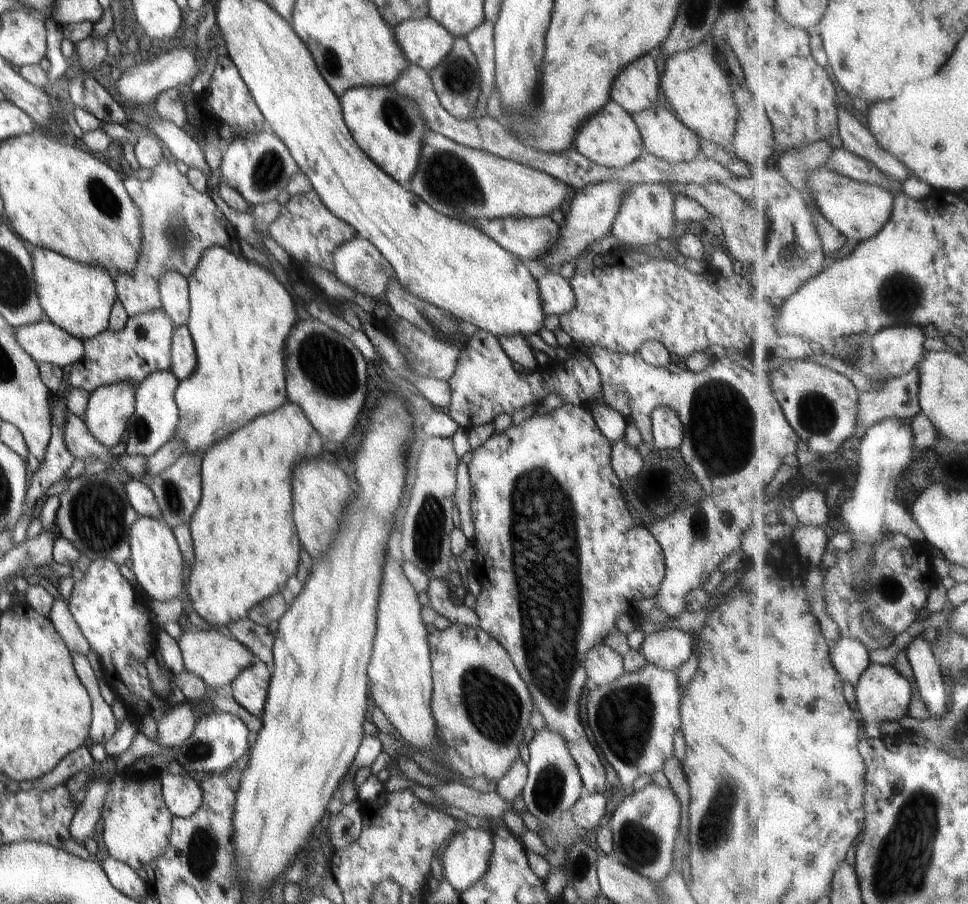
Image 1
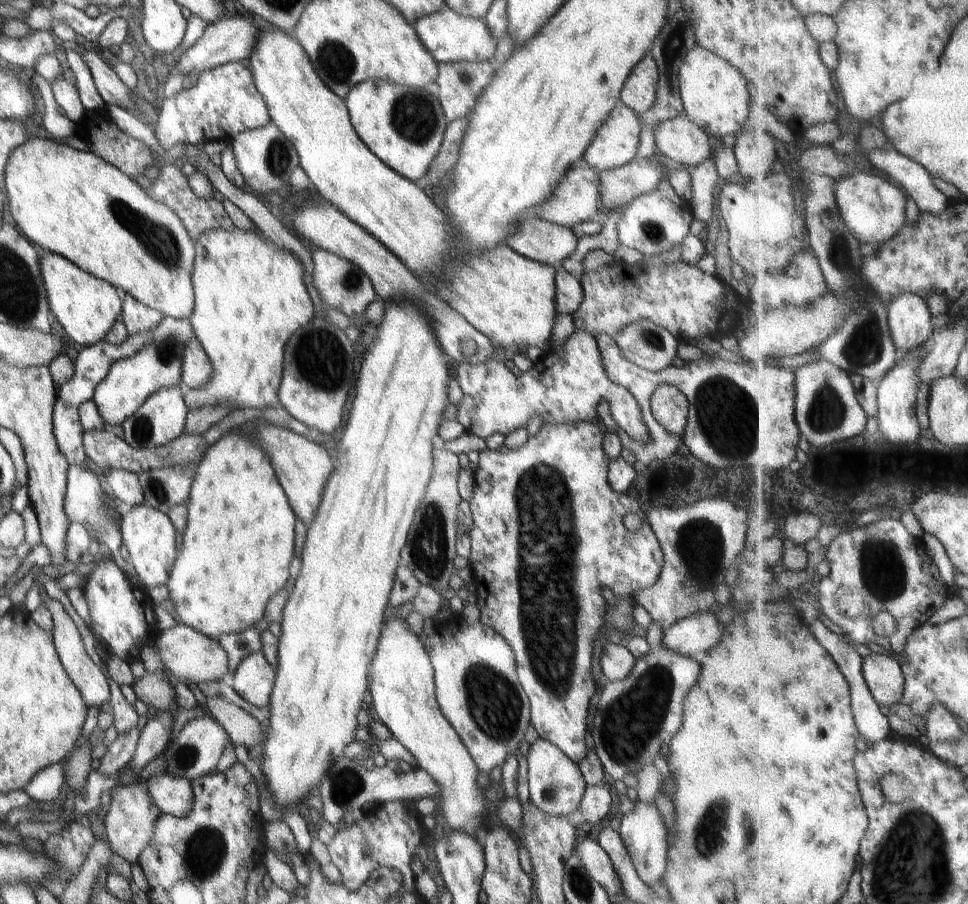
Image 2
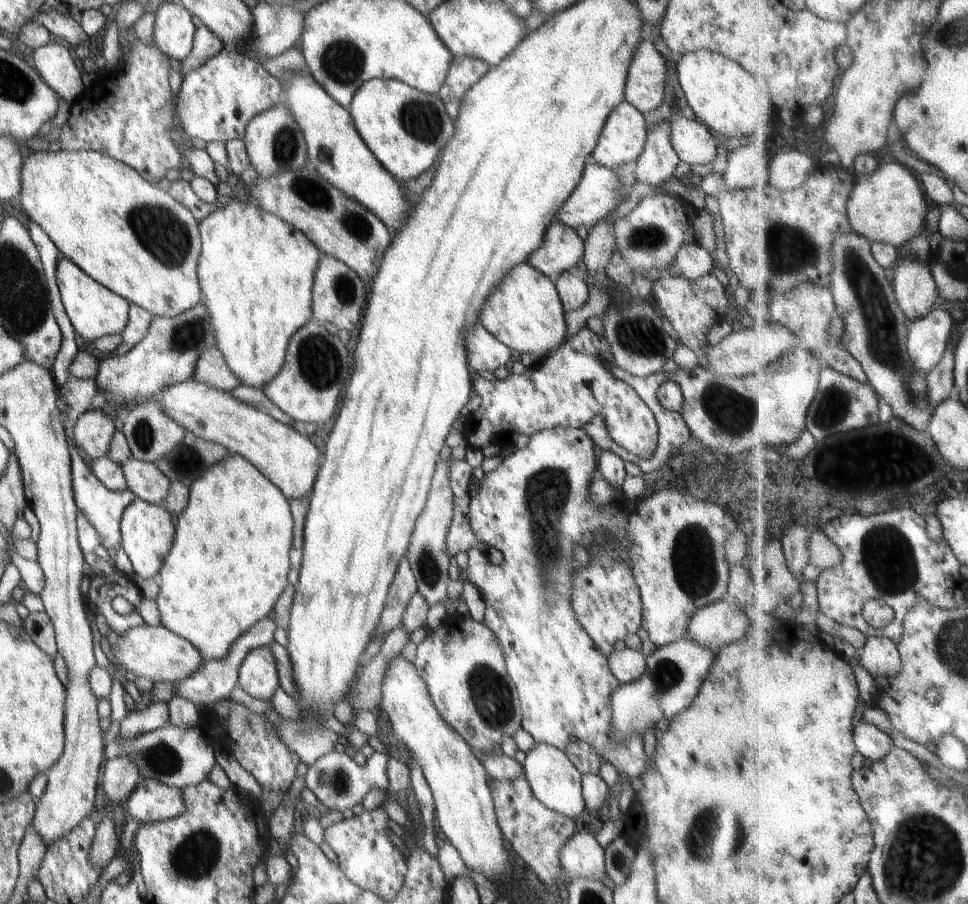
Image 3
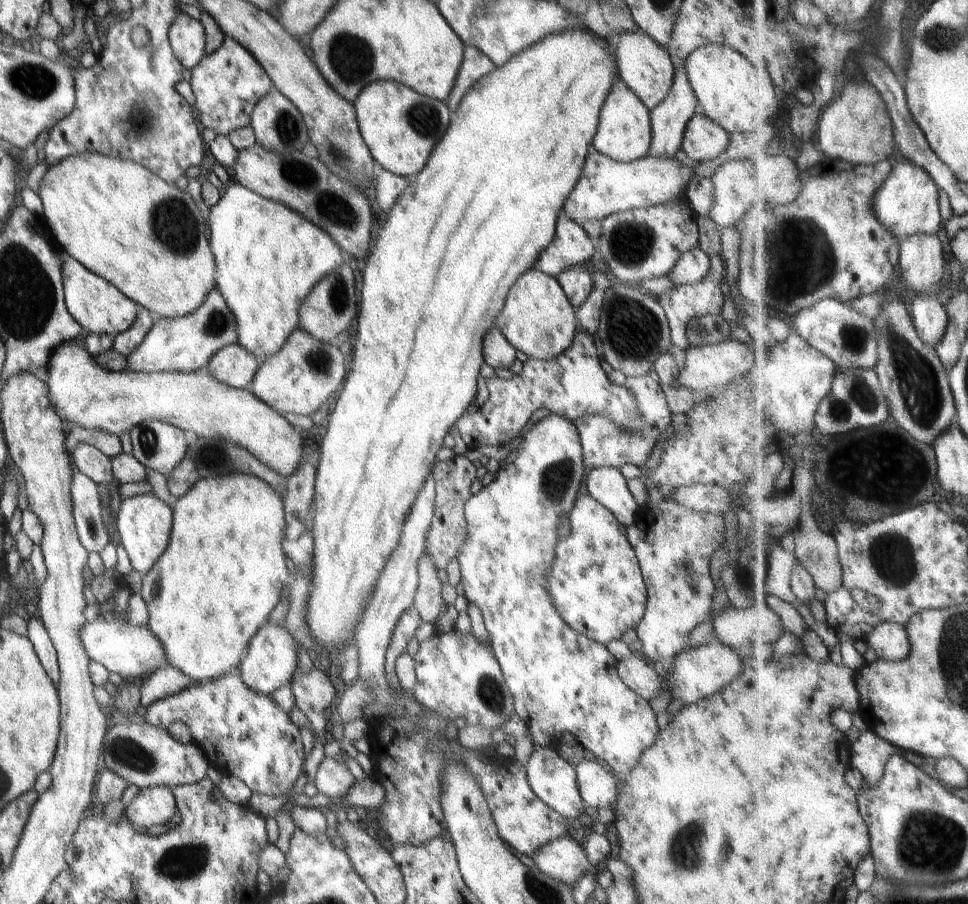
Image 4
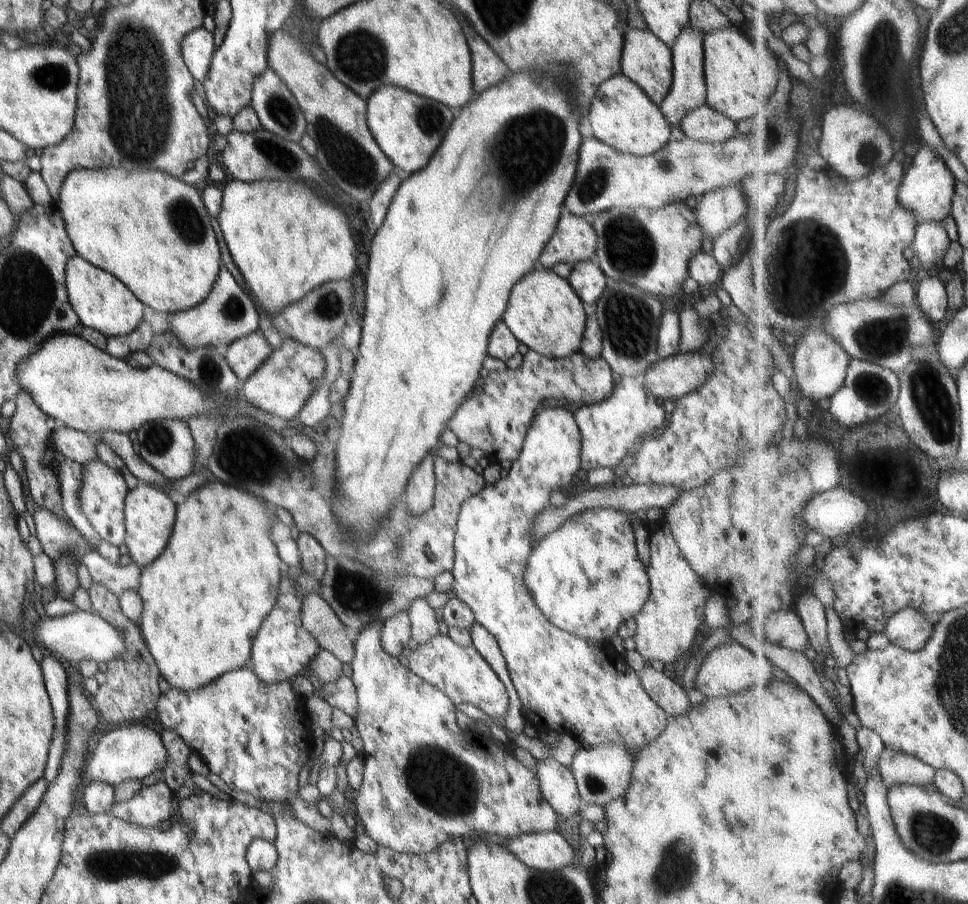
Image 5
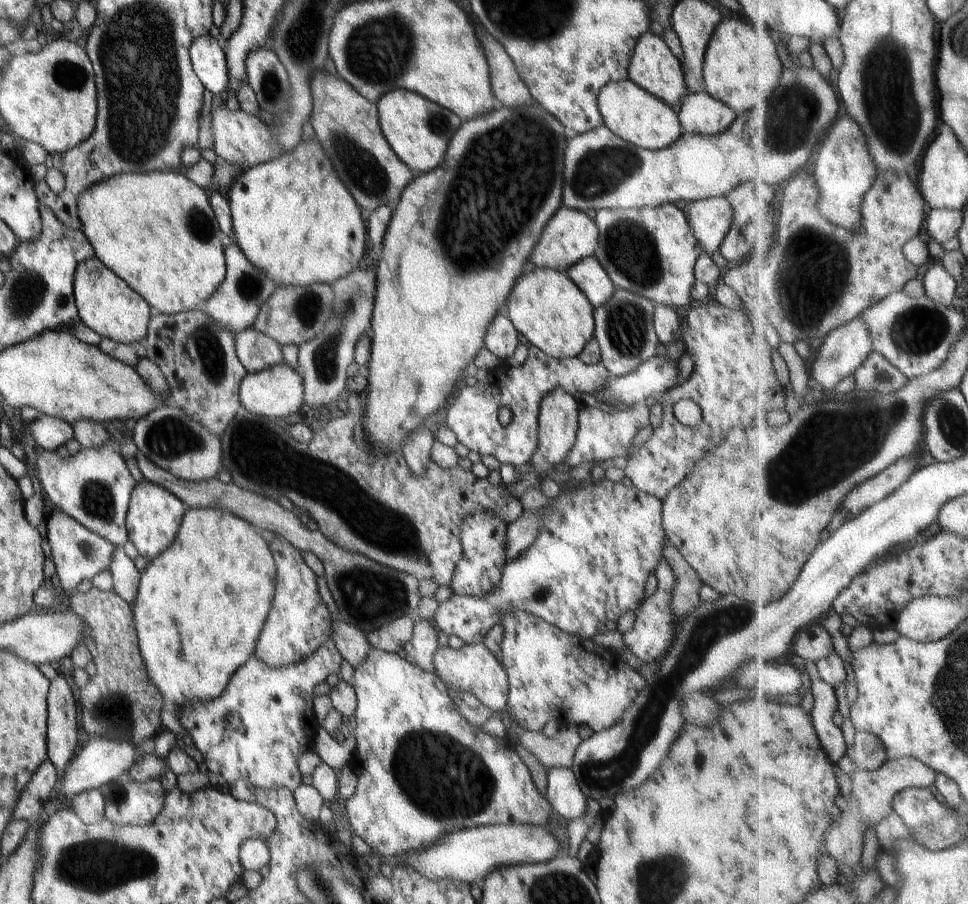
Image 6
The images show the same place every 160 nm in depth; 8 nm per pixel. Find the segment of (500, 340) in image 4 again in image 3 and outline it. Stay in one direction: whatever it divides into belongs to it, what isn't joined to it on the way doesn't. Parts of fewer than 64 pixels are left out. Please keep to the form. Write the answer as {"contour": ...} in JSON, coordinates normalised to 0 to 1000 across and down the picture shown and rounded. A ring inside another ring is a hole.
{"contour":[[[490,357],[481,367],[483,405],[490,412],[503,409],[507,415],[512,407],[528,404],[533,393],[521,383],[499,358]]]}

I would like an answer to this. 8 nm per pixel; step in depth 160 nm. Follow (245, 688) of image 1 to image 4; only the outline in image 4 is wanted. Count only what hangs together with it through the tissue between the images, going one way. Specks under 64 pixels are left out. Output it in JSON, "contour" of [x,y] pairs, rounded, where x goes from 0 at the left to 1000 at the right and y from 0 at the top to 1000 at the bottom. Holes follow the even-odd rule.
{"contour":[[[277,688],[258,707],[246,742],[252,757],[263,767],[280,770],[283,763],[298,758],[308,736],[306,723],[306,707],[298,699],[295,692],[281,691]]]}

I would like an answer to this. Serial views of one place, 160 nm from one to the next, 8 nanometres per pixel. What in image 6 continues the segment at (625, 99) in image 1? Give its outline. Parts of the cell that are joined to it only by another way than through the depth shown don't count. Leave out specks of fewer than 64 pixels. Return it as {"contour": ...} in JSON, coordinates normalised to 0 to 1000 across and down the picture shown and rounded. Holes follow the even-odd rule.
{"contour":[[[671,33],[659,41],[648,81],[655,93],[685,111],[690,117],[696,117],[707,104],[710,104],[702,66],[694,60],[685,42]]]}

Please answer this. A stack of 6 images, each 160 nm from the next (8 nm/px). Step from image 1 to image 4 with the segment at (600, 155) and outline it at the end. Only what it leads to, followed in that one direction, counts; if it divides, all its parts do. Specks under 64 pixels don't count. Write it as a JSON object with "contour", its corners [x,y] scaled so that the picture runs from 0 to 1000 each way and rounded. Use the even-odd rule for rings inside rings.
{"contour":[[[637,85],[622,116],[612,163],[635,178],[650,180],[667,174],[673,158],[671,123],[667,116]]]}

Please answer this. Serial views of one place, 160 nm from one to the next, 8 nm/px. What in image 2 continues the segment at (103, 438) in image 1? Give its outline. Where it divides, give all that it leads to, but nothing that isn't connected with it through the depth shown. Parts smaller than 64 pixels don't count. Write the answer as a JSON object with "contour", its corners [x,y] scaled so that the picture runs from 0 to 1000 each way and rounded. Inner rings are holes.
{"contour":[[[169,351],[156,367],[157,374],[152,382],[140,393],[116,402],[107,420],[99,426],[97,438],[94,440],[99,448],[101,458],[106,462],[110,471],[115,475],[119,469],[126,469],[137,456],[155,438],[166,429],[182,428],[187,421],[187,405],[191,383],[201,374],[194,353],[179,353]]]}

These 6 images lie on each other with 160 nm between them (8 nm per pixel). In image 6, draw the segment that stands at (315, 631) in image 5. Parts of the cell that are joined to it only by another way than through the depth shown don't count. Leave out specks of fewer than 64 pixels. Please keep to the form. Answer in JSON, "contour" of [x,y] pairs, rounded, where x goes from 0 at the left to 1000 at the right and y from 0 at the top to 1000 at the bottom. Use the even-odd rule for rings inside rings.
{"contour":[[[342,684],[342,707],[353,728],[367,740],[375,733],[380,718],[383,716],[378,702],[367,692],[355,687],[345,687]]]}

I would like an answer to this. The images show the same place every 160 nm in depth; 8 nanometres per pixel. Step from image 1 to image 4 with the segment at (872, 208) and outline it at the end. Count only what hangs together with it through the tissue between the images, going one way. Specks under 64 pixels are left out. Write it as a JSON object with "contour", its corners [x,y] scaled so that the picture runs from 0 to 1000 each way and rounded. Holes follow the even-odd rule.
{"contour":[[[939,177],[925,183],[919,197],[905,211],[902,233],[930,268],[950,260],[968,260],[973,254],[970,215],[971,206],[959,189]]]}

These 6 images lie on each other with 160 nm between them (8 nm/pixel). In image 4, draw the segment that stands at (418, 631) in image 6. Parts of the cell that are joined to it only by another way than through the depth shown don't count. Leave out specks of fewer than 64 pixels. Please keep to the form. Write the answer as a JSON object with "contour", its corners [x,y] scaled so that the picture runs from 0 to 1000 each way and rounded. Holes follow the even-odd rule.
{"contour":[[[440,611],[431,622],[433,645],[430,652],[427,669],[435,681],[437,690],[447,690],[455,681],[455,671],[458,662],[456,658],[456,644],[452,640],[450,625],[447,625],[447,617]]]}

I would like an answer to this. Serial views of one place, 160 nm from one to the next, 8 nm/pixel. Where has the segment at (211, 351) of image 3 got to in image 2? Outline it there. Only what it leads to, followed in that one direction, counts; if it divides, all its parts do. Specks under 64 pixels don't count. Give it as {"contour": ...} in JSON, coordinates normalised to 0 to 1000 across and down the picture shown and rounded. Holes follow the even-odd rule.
{"contour":[[[205,375],[193,378],[187,405],[187,420],[194,429],[208,428],[220,413],[218,400]]]}

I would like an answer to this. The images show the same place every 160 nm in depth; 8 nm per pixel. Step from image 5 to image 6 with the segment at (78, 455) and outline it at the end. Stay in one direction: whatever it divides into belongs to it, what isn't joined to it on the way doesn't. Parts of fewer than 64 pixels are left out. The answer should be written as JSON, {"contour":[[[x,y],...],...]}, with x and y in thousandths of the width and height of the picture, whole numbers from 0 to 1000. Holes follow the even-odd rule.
{"contour":[[[43,459],[30,471],[39,496],[43,498],[58,499],[77,485],[75,471],[58,461]]]}

